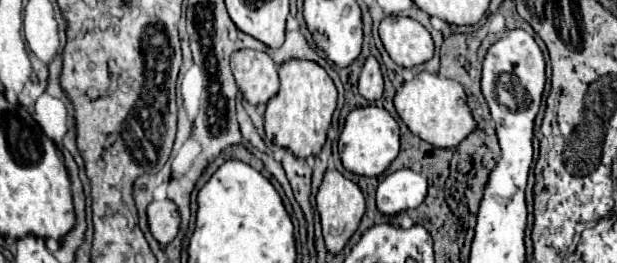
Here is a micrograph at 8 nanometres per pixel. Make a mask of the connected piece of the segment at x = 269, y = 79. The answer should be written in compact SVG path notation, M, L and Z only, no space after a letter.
M235 51L231 57L231 69L243 97L251 105L267 105L279 91L277 65L267 53L261 51Z

